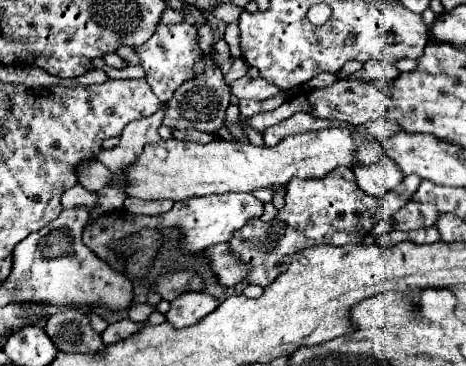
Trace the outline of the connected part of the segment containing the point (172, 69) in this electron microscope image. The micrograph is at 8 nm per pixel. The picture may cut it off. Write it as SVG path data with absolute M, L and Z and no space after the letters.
M174 24L174 26L156 26L152 38L140 46L134 46L134 52L140 58L140 66L144 68L144 80L150 84L152 92L160 102L168 102L176 88L192 78L192 64L200 58L200 46L196 38L196 26L190 24Z

